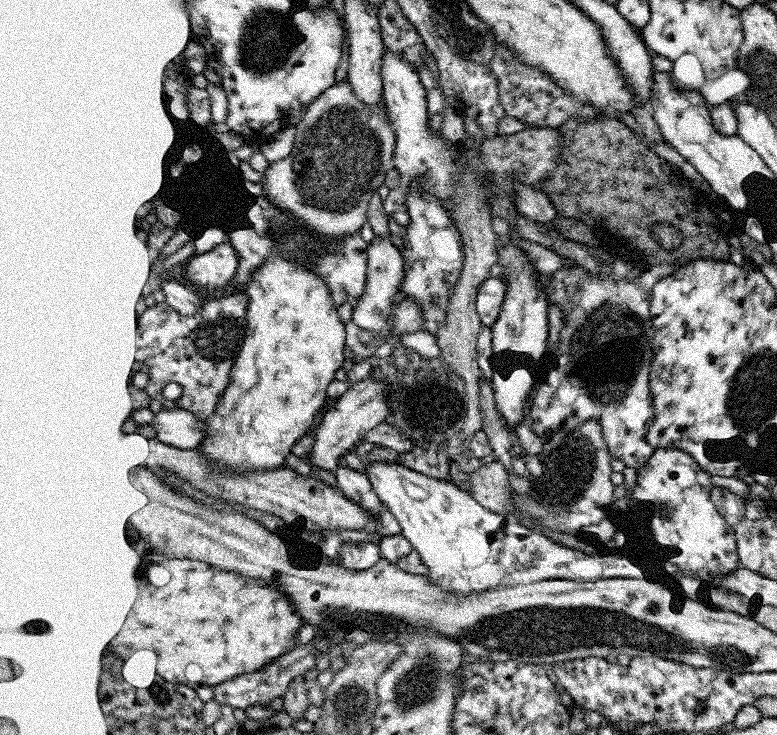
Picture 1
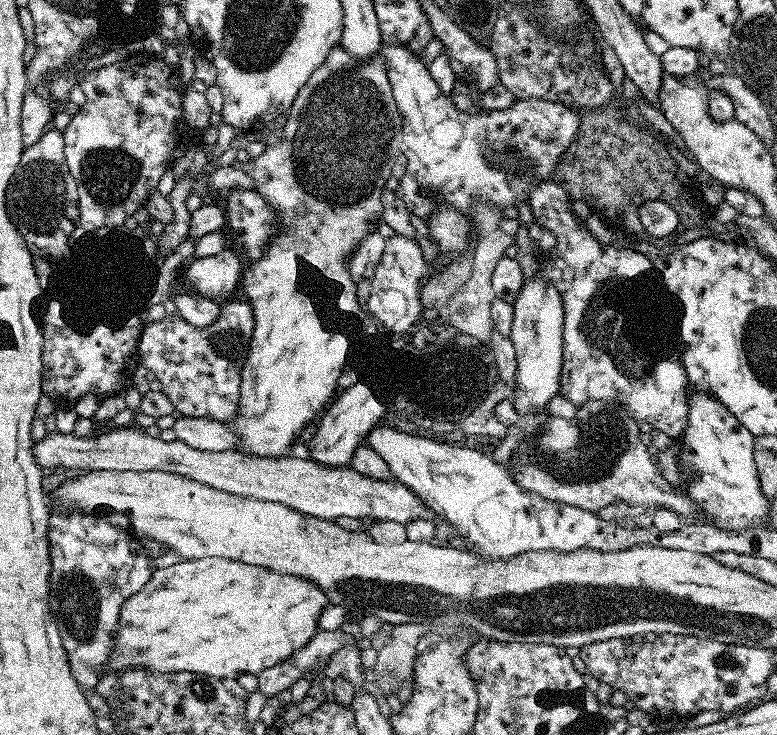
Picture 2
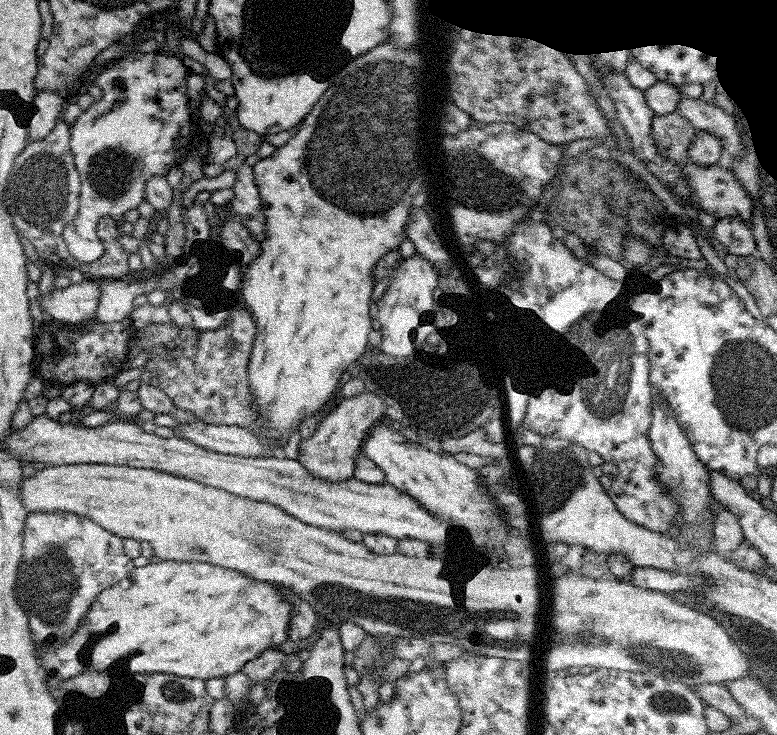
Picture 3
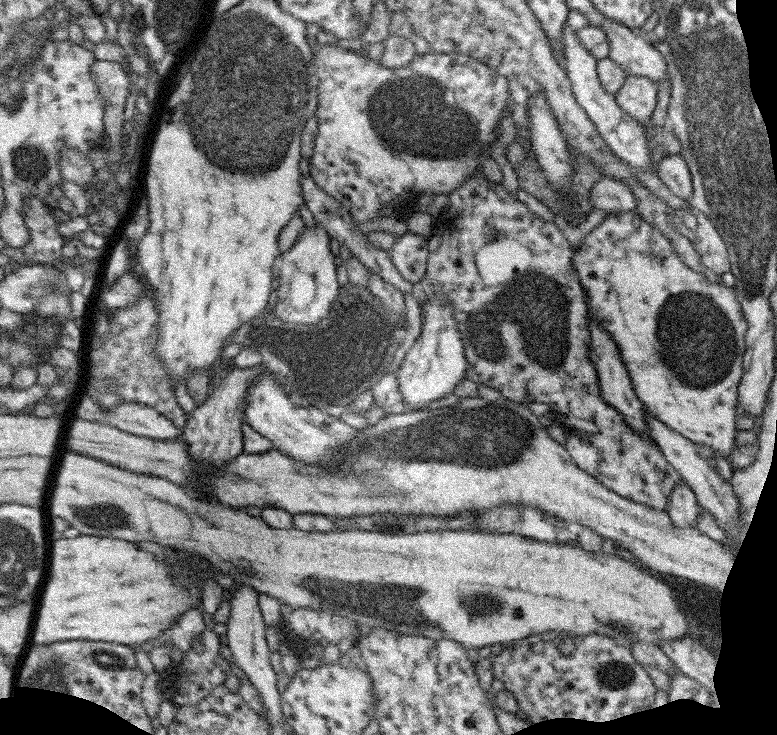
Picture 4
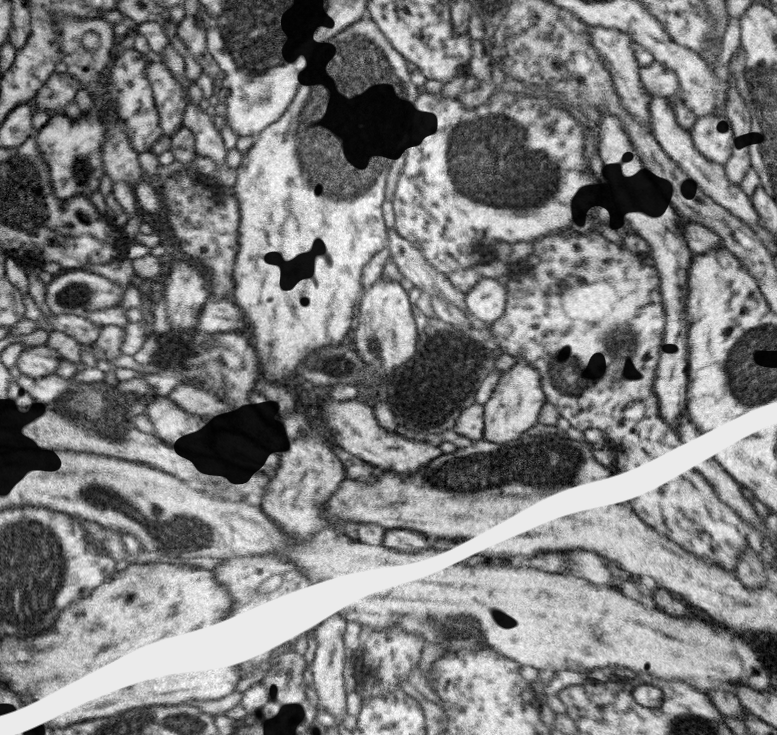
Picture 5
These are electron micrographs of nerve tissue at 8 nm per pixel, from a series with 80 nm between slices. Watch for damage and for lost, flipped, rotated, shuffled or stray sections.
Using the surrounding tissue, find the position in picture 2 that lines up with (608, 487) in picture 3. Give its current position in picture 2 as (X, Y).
(650, 454)

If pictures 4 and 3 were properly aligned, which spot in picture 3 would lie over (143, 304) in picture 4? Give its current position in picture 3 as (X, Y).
(245, 333)

